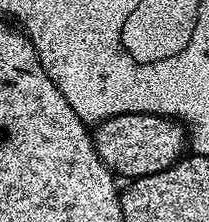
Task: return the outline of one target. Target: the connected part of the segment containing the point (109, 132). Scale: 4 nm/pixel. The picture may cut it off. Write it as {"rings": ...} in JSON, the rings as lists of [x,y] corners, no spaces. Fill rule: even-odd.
{"rings":[[[140,112],[102,120],[94,129],[93,139],[101,162],[105,162],[116,177],[127,176],[128,181],[169,170],[169,166],[183,159],[189,148],[189,132],[180,121],[172,120],[169,116]]]}

